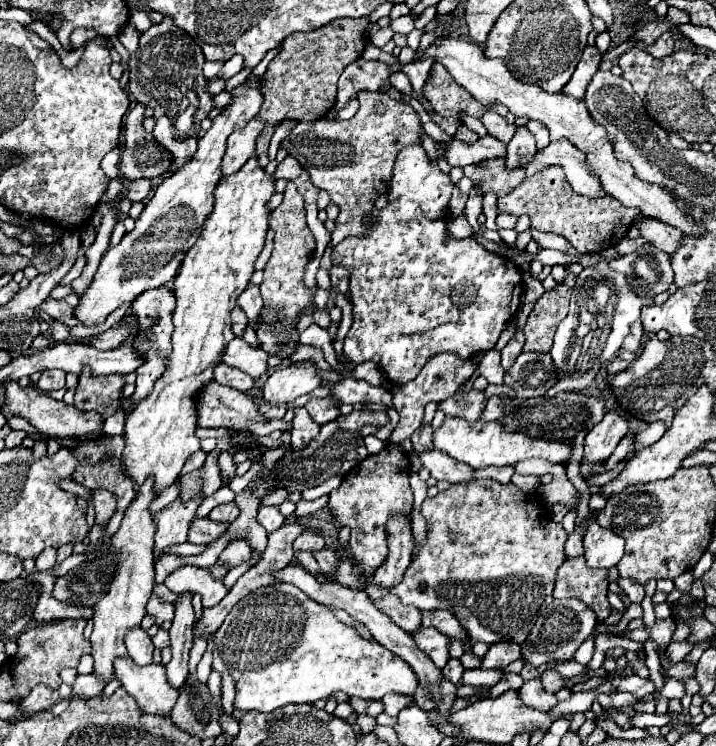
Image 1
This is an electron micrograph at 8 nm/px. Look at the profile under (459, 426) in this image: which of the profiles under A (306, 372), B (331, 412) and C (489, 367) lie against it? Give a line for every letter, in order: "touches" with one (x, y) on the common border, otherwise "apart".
A: apart
B: apart
C: apart

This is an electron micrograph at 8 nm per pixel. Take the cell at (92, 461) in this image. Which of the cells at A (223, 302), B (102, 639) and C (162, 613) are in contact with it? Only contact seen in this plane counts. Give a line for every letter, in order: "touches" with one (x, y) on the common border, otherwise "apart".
A: touches (124, 464)
B: touches (132, 500)
C: apart

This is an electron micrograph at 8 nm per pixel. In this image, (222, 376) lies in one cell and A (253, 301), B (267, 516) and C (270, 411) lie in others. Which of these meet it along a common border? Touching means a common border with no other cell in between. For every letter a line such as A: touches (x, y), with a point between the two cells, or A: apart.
A: apart
B: apart
C: apart

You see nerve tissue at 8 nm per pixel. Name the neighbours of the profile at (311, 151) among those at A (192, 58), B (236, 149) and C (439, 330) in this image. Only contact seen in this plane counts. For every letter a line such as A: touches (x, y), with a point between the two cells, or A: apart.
A: apart
B: apart
C: touches (359, 236)

